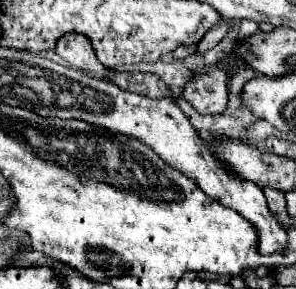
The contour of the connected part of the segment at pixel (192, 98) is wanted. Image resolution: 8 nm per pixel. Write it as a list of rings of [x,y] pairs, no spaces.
[[[214,69],[208,75],[190,79],[182,89],[182,97],[204,115],[224,113],[228,105],[226,83],[228,83],[228,75],[220,69]]]

